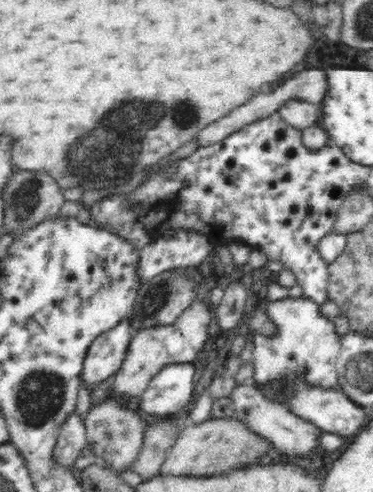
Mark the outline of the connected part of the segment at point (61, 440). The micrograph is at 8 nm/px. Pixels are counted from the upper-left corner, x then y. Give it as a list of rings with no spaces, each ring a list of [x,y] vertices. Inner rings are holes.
[[[74,411],[61,429],[52,450],[52,459],[54,464],[70,468],[74,466],[82,448],[87,446],[86,427],[79,413]]]

